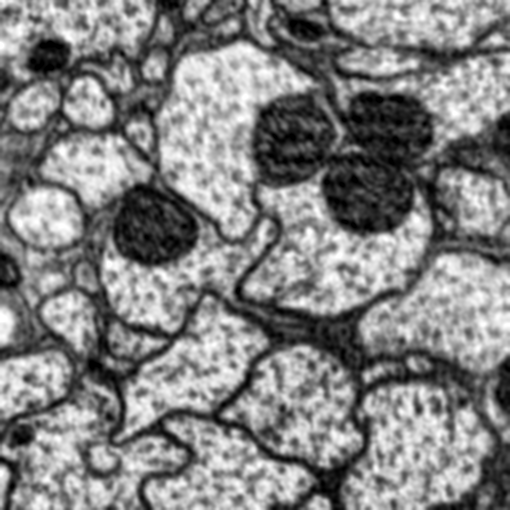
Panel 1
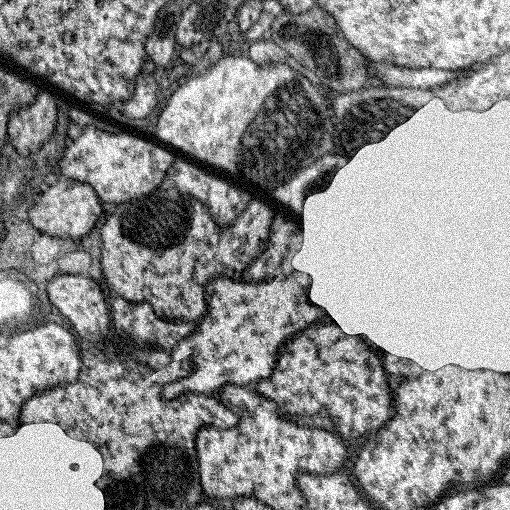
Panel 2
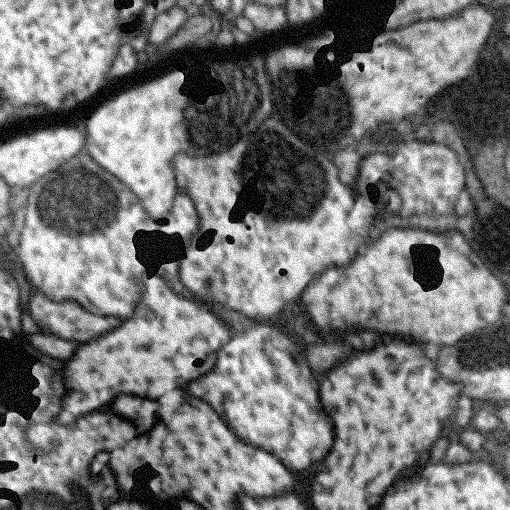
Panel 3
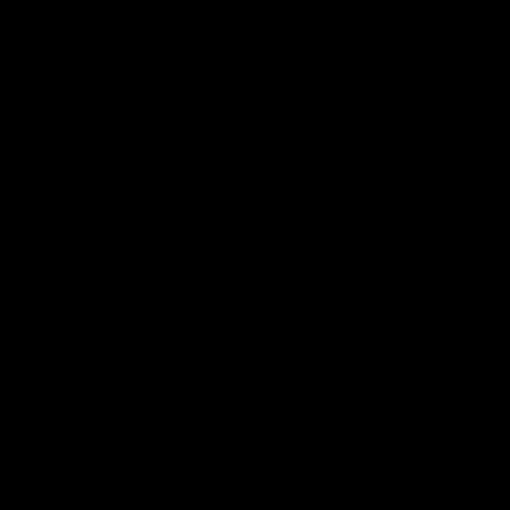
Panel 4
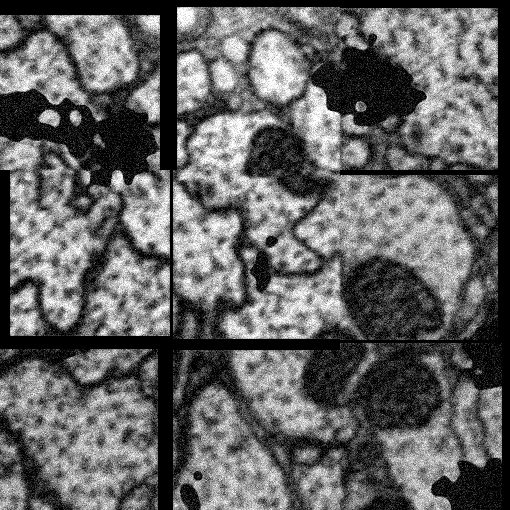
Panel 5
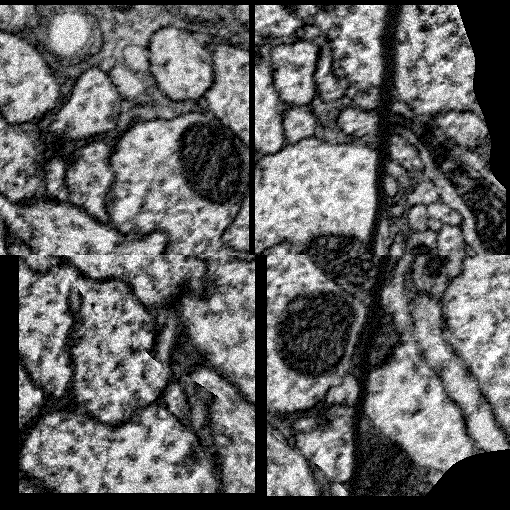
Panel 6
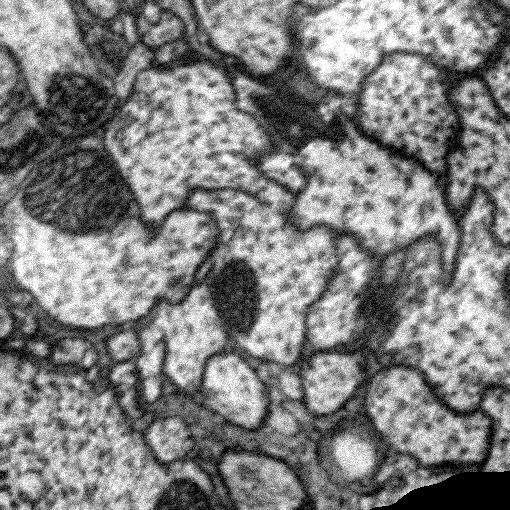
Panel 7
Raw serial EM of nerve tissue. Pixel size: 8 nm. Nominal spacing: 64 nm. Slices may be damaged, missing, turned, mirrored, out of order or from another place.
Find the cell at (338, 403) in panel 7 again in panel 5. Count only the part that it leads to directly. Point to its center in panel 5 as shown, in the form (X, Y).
(185, 85)

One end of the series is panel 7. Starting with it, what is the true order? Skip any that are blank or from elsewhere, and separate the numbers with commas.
7, 2, 5, 6, 3, 1

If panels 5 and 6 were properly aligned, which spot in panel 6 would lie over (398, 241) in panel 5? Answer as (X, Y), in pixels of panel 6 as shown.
(340, 215)

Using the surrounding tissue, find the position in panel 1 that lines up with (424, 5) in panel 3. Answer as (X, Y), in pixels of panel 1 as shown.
(509, 36)

